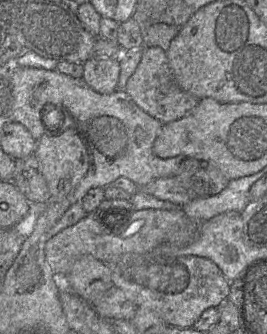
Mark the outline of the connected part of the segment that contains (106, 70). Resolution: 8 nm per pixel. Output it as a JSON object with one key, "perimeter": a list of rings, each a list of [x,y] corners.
{"perimeter":[[[92,57],[83,63],[82,79],[100,94],[110,94],[117,90],[119,74],[118,58]]]}

